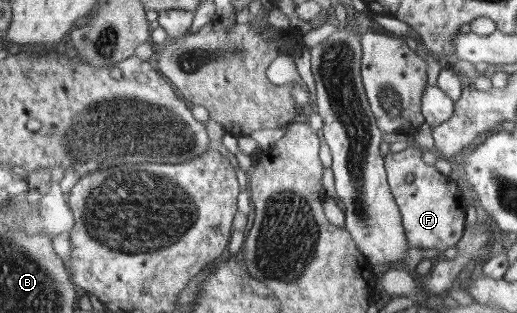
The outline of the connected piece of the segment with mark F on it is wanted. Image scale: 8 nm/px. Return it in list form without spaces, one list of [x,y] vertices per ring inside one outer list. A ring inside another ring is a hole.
[[[411,143],[409,147],[400,152],[391,152],[385,156],[386,171],[388,172],[391,192],[394,194],[395,202],[399,205],[402,213],[403,227],[407,235],[407,241],[411,247],[437,249],[442,253],[442,257],[450,254],[454,246],[465,233],[465,218],[471,215],[469,206],[463,201],[463,195],[457,183],[452,182],[451,177],[443,175],[437,170],[434,164],[427,165],[423,161],[423,152],[425,149]],[[409,175],[414,175],[414,182],[410,185]]]

